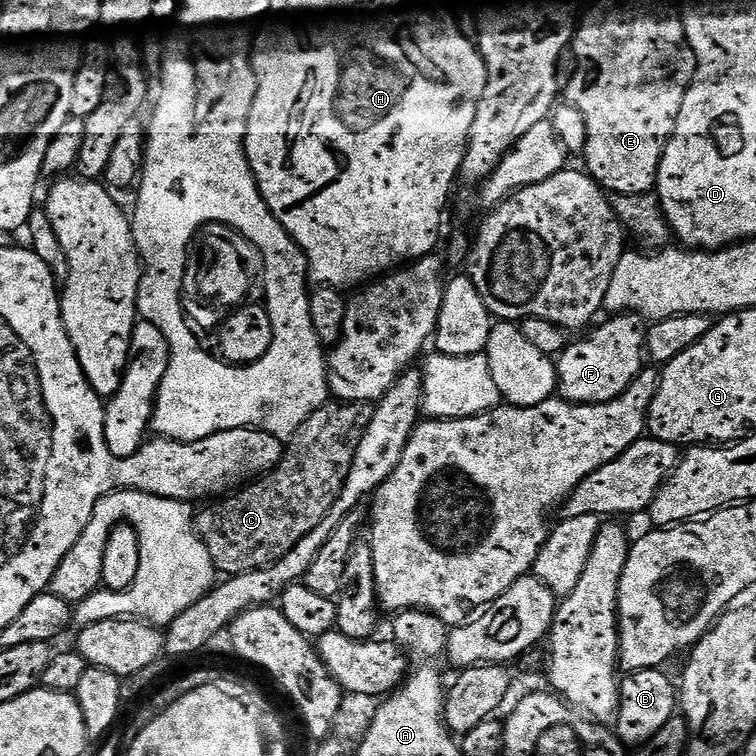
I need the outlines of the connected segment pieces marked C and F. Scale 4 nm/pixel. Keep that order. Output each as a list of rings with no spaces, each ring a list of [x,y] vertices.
[[[349,400],[324,404],[314,410],[314,414],[310,414],[310,418],[306,418],[292,439],[287,441],[282,462],[273,472],[195,513],[196,530],[210,550],[217,573],[225,577],[237,576],[276,564],[278,558],[294,550],[294,546],[298,546],[298,542],[302,542],[302,538],[306,538],[306,534],[310,534],[326,514],[330,514],[330,506],[338,502],[338,494],[342,494],[342,486],[346,486],[346,474],[350,474],[350,466],[354,466],[354,454],[358,454],[358,442],[362,442],[362,434],[366,434],[366,426],[370,426],[372,409],[372,404]]]
[[[616,314],[608,318],[605,324],[599,324],[597,323],[587,333],[589,336],[585,340],[576,340],[573,344],[571,341],[564,351],[555,357],[556,387],[559,399],[568,400],[571,404],[605,404],[622,395],[634,382],[636,375],[645,367],[646,324],[641,317]]]

